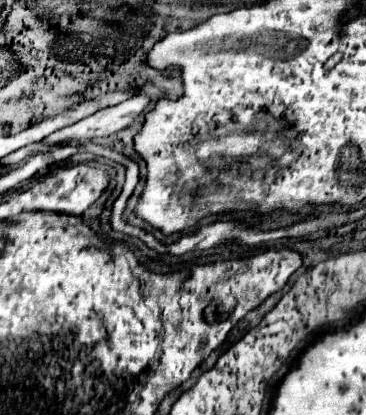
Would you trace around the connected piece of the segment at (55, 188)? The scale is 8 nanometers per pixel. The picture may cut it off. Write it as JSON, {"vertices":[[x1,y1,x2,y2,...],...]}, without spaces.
{"vertices":[[80,163,68,169,60,169,58,173,52,173,40,179,28,191,12,197,10,209,12,209,12,215,18,215,22,211,56,211,56,213,68,213,68,215,82,215,100,197,106,185,108,185,106,171]]}

